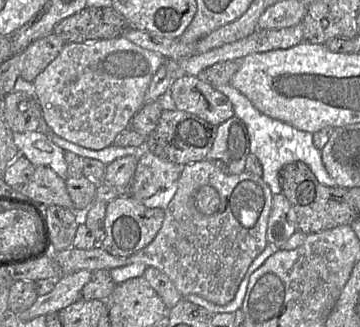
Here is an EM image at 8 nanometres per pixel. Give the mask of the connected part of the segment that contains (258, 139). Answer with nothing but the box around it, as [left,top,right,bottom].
[214,84,337,195]

